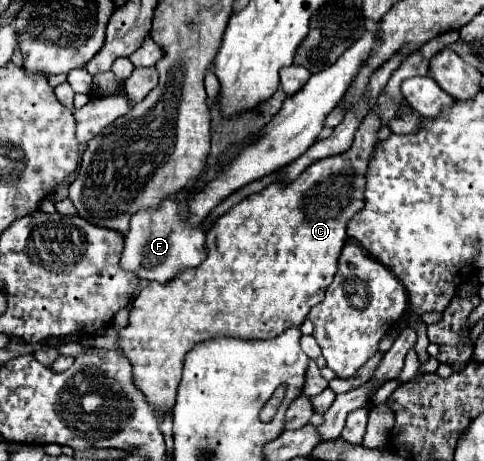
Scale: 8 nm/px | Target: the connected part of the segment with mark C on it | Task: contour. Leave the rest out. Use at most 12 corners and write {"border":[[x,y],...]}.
{"border":[[382,117],[214,221],[150,281],[120,349],[158,413],[186,353],[318,305],[364,207]]}

